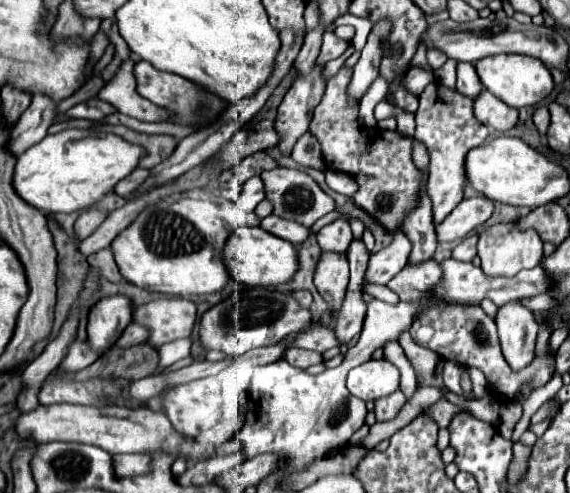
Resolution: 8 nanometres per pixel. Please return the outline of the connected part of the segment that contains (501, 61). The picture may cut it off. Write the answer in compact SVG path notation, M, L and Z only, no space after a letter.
M493 55L479 59L475 63L477 75L487 91L491 91L495 97L505 101L507 105L519 109L525 105L535 105L541 99L545 99L553 89L553 77L549 69L535 57L523 57L523 55Z

